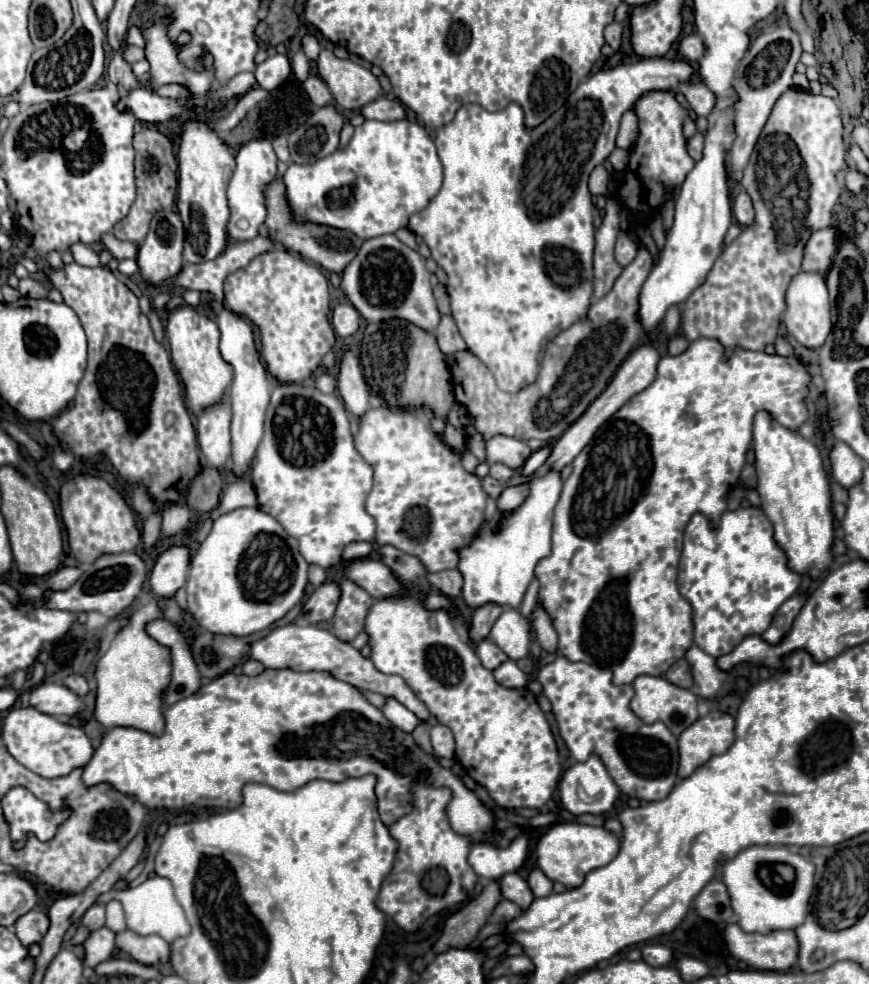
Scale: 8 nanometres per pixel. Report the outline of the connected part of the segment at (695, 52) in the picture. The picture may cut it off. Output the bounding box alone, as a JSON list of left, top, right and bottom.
[679,33,707,63]

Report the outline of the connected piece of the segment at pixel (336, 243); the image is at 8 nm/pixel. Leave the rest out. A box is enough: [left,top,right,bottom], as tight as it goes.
[265,163,361,273]

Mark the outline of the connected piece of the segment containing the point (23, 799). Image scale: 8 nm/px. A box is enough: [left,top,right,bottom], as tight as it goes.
[1,787,69,847]

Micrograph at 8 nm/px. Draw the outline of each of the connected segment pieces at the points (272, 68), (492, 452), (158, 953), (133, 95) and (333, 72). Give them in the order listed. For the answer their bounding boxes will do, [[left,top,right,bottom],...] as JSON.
[[255,55,291,91],[487,435,533,469],[115,931,169,965],[117,89,187,123],[317,49,383,111]]

